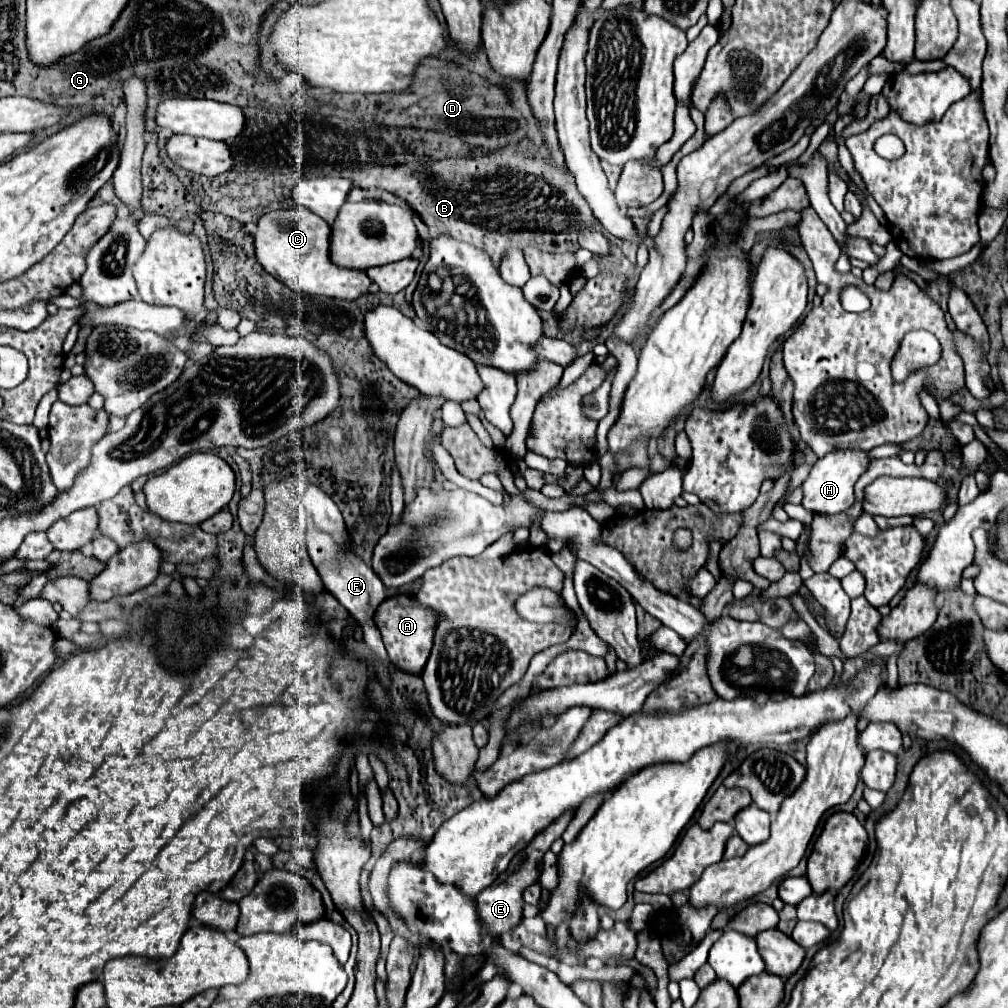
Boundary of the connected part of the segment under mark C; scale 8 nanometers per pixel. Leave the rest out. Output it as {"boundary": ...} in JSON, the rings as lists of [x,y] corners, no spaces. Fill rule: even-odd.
{"boundary":[[[295,205],[291,209],[269,211],[261,215],[261,219],[257,221],[257,231],[253,233],[255,257],[269,275],[273,275],[277,281],[281,281],[283,285],[297,293],[353,301],[367,293],[371,279],[367,277],[365,271],[351,271],[331,263],[329,235],[331,227],[309,209]]]}

